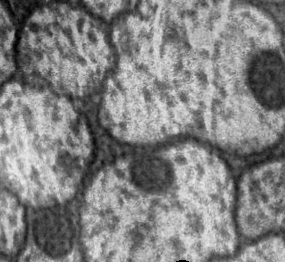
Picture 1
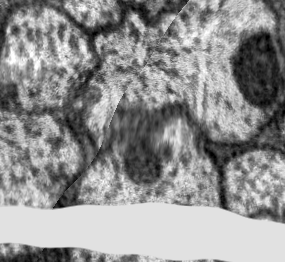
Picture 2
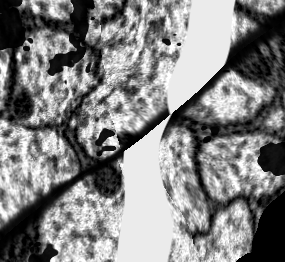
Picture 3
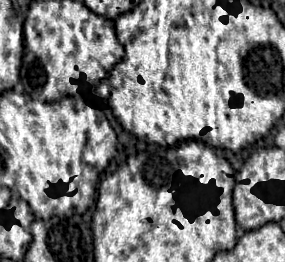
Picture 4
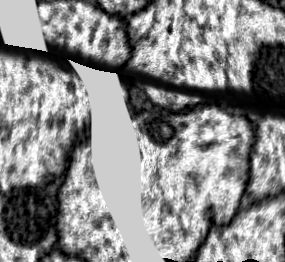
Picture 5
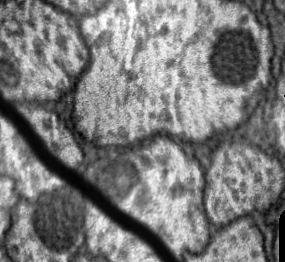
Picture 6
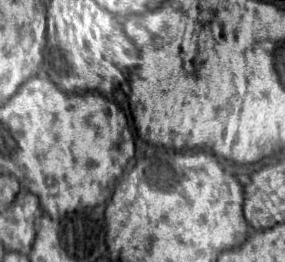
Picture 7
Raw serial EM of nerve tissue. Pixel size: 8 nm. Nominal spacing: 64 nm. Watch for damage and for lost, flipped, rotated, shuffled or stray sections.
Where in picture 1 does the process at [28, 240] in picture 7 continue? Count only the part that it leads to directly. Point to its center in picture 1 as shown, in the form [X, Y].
[2, 222]

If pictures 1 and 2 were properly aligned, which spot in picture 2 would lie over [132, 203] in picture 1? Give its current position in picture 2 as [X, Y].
[126, 194]

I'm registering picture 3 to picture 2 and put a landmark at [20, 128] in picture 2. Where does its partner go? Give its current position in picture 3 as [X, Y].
[25, 144]

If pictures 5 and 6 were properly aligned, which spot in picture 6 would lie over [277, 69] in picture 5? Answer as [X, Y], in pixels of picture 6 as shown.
[238, 51]

